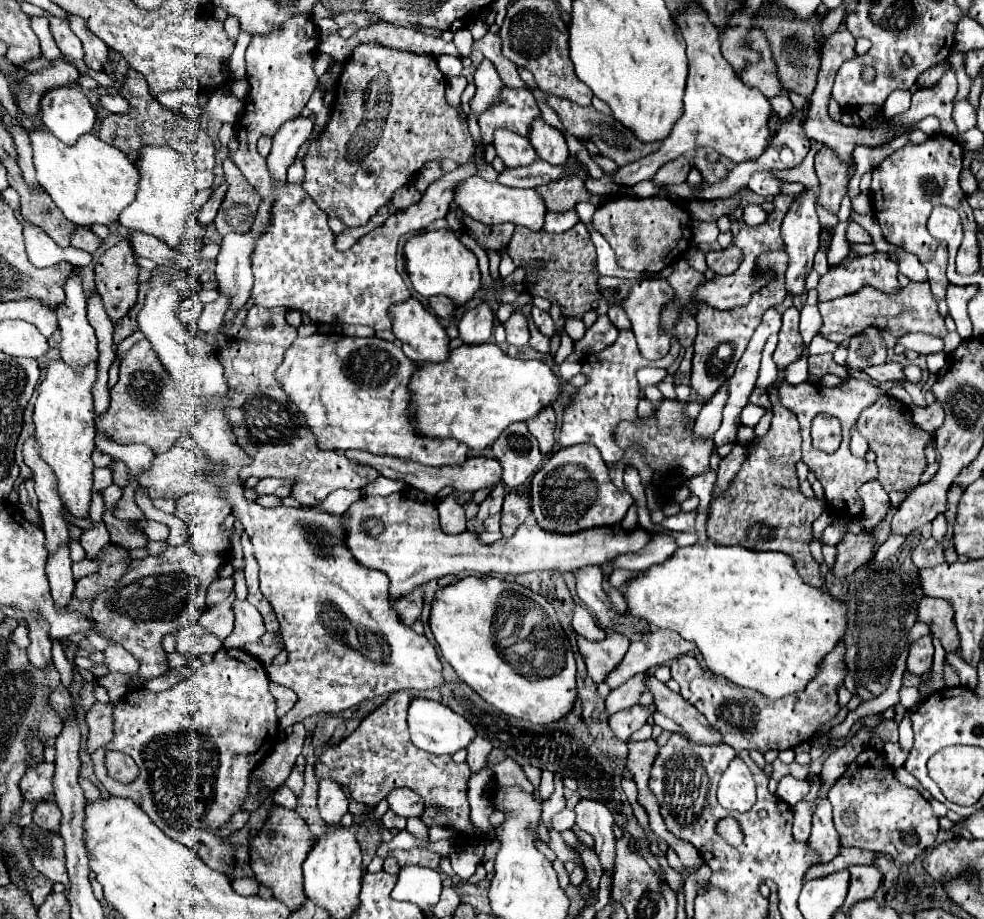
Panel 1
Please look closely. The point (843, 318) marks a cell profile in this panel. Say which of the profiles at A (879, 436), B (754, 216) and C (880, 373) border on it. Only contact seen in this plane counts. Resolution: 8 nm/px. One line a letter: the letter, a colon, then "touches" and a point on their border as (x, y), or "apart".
A: apart
B: apart
C: apart

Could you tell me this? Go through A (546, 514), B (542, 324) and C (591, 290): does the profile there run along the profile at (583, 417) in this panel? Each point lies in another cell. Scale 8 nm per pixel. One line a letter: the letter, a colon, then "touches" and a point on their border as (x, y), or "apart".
A: touches (588, 444)
B: apart
C: apart

